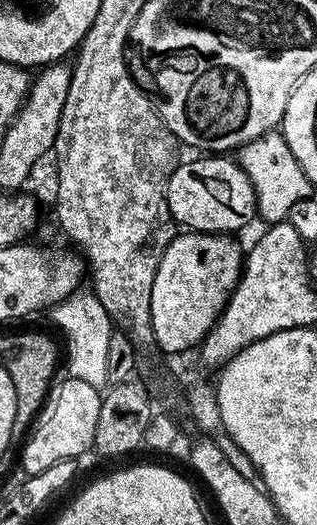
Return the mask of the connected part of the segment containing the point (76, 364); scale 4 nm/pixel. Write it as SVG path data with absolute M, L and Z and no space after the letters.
M77 292L62 302L51 307L52 322L64 333L68 341L68 370L67 377L86 380L86 384L100 388L108 382L108 357L106 351L110 349L110 336L113 332L111 318L106 308L97 300L95 293Z

